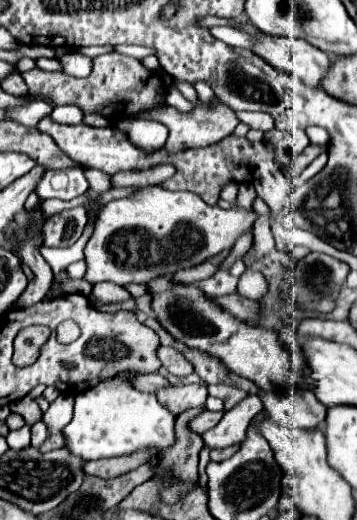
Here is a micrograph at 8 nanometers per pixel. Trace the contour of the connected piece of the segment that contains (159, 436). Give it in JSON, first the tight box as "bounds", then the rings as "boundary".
{"bounds":[64,378,174,460],"boundary":[[[108,378],[74,398],[72,422],[64,428],[66,446],[84,460],[100,460],[132,454],[140,448],[158,448],[160,454],[172,446],[174,416],[160,408],[154,394],[136,390],[128,378]]]}

